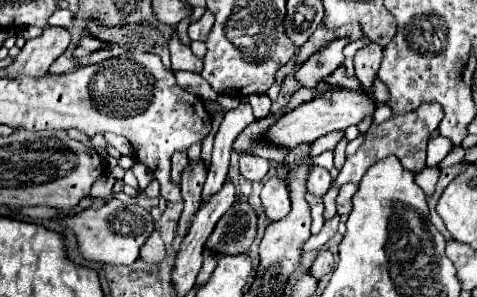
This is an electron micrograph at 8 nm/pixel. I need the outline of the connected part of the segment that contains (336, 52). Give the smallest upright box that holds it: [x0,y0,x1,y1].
[295,37,349,91]

